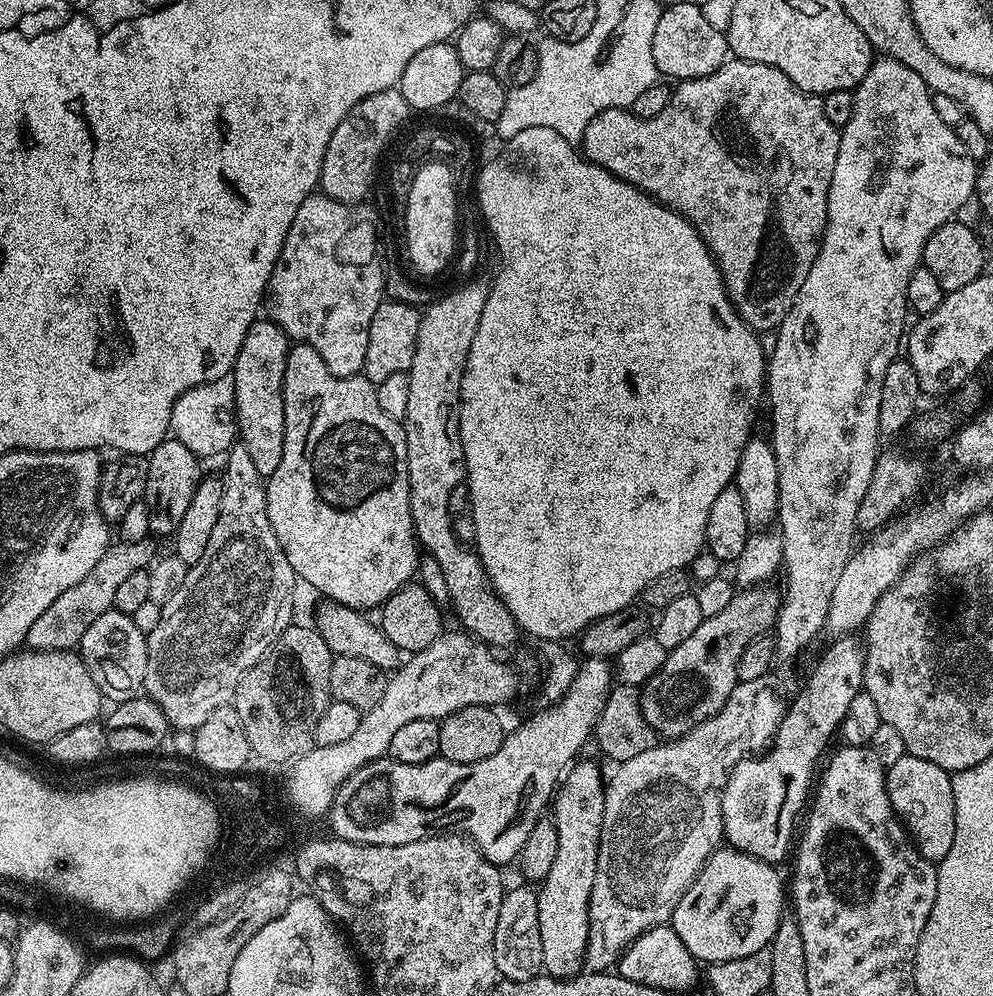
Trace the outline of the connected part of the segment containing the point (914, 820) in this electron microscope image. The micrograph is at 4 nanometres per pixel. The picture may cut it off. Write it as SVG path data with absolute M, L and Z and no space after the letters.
M908 753L900 754L886 770L887 794L892 808L927 860L939 862L950 852L954 834L954 800L952 776L928 759Z

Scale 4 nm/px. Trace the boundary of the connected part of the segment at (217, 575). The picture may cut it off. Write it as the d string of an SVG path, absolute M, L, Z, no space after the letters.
M237 442L230 447L224 462L226 462L226 466L220 476L223 482L223 494L222 506L218 506L218 522L214 526L214 531L210 533L210 542L206 542L206 550L203 552L202 558L194 566L195 571L201 572L201 576L193 575L186 582L182 582L179 590L165 604L160 605L159 624L154 626L154 630L146 634L148 638L148 661L146 662L143 691L148 699L153 700L164 711L169 725L173 729L195 730L206 718L206 714L218 710L218 706L229 703L235 697L238 682L244 677L244 673L249 672L263 658L268 649L275 644L276 639L293 623L292 591L295 590L296 584L298 585L298 577L274 534L274 526L270 526L270 518L266 514L266 484L264 478L258 474L254 462L251 461L250 454L247 453L242 443Z

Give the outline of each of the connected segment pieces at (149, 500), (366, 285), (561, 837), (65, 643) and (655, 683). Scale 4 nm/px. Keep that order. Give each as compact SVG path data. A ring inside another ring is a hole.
M175 438L164 439L154 451L148 453L146 459L148 477L143 499L150 510L150 533L153 537L171 537L190 506L190 498L194 498L194 490L198 490L202 479L202 460Z
M313 194L308 196L284 239L278 262L268 279L267 315L288 335L289 341L309 344L322 354L332 376L354 376L364 371L366 342L374 310L385 299L384 280L377 271L373 247L371 213L367 209L346 209Z
M573 763L567 769L551 801L550 819L558 830L558 854L554 858L554 866L550 866L550 874L546 874L536 893L544 972L557 980L579 976L585 967L584 948L588 944L590 890L594 890L604 817L606 776L594 765L580 763Z
M151 539L129 544L113 543L98 562L98 566L94 566L94 570L90 570L90 574L82 578L82 582L70 586L70 590L62 590L62 594L54 598L54 603L34 621L34 626L30 626L28 631L27 647L38 652L42 650L67 652L80 645L82 634L86 634L86 630L90 630L90 626L94 626L94 622L98 622L102 614L113 611L112 603L119 584L128 575L134 574L134 570L142 570L151 565L157 555L152 543Z
M757 586L737 591L726 605L726 610L719 614L704 617L702 626L690 634L690 638L678 646L670 649L668 657L661 668L649 680L642 685L642 714L646 722L654 729L657 737L675 738L685 736L694 726L706 722L730 698L730 694L736 689L738 677L738 662L742 658L742 650L750 646L750 642L761 639L765 634L773 631L776 616L780 613L782 592L779 587Z

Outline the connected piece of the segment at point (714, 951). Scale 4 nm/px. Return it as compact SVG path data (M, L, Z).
M721 846L713 852L712 857L704 863L704 869L696 875L696 880L682 894L682 902L672 915L670 926L682 938L686 950L695 956L697 961L717 964L730 958L746 958L754 950L762 950L771 945L774 930L778 930L780 917L786 912L786 884L780 881L777 869L731 846Z

